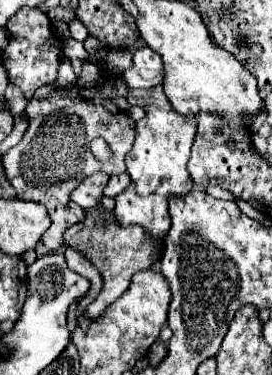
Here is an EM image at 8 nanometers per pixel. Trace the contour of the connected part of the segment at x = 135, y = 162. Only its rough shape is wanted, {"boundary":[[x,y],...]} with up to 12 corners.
{"boundary":[[162,86],[130,90],[142,106],[126,156],[132,184],[114,198],[122,228],[162,240],[170,198],[192,190],[196,120]]}

